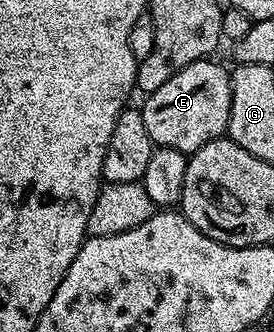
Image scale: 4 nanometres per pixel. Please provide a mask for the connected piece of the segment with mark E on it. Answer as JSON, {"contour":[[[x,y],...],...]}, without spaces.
{"contour":[[[214,59],[197,61],[184,67],[184,71],[176,71],[164,87],[149,93],[143,101],[146,102],[140,105],[140,112],[144,127],[148,127],[155,146],[189,155],[226,133],[232,103],[230,73]]]}

